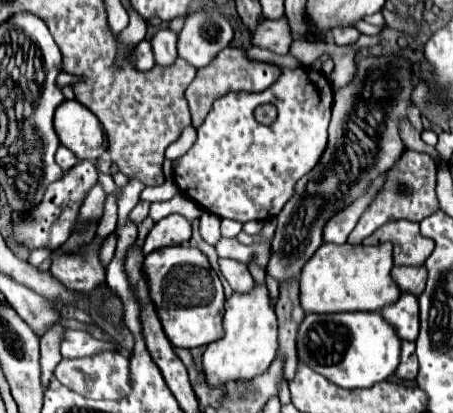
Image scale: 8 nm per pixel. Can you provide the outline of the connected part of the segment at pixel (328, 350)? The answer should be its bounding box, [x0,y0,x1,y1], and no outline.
[297,311,401,389]

